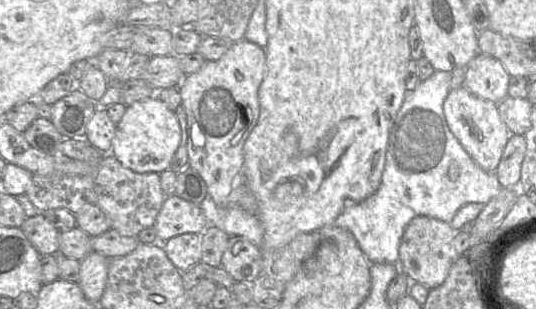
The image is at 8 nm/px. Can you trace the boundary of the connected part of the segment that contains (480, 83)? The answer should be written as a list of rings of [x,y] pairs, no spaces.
[[[479,52],[467,65],[462,87],[497,104],[508,96],[510,77],[499,60]]]

